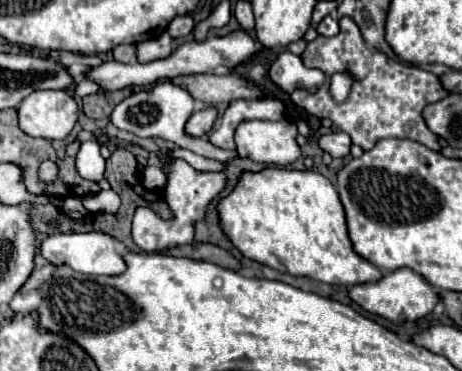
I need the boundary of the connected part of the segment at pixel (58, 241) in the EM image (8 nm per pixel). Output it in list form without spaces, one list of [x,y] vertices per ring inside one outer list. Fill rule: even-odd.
[[[102,231],[56,233],[44,239],[40,251],[42,251],[42,257],[46,257],[52,265],[68,265],[74,271],[86,273],[86,275],[120,275],[126,271],[124,247],[120,245],[118,239]],[[116,243],[118,243],[118,253],[116,253]]]

